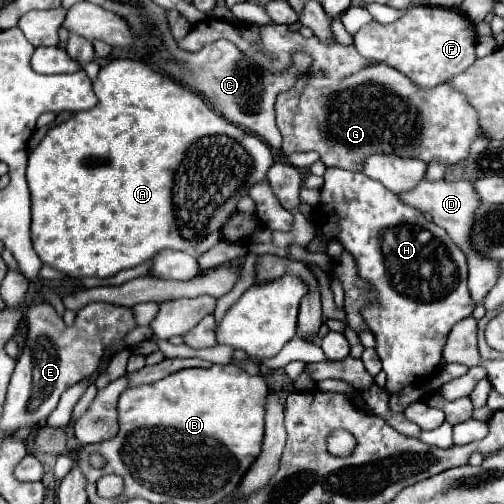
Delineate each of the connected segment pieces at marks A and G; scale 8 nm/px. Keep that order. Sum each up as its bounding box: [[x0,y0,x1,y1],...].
[[27,59,273,277],[177,19,477,171]]

